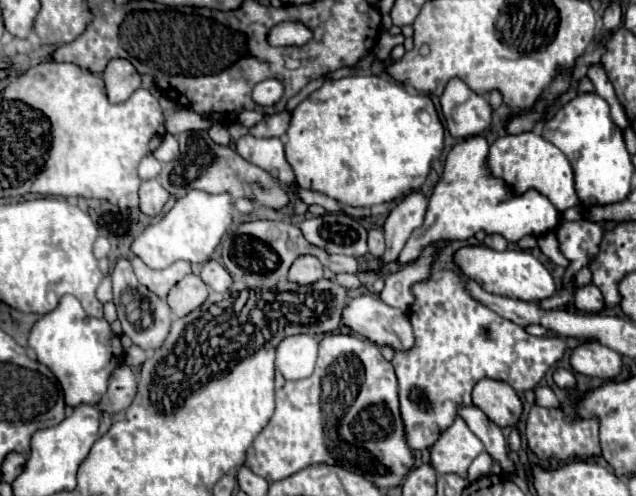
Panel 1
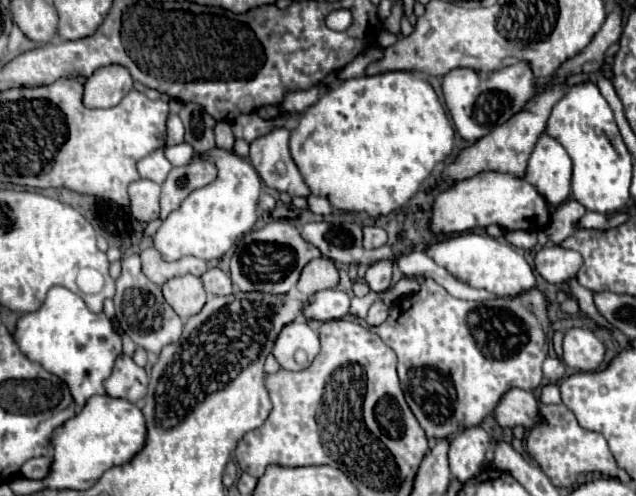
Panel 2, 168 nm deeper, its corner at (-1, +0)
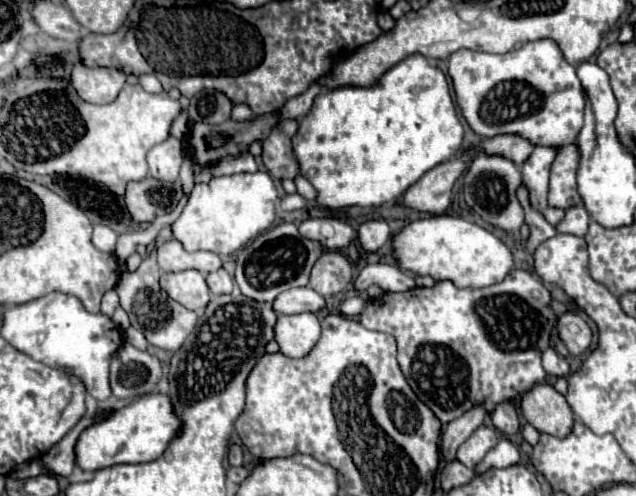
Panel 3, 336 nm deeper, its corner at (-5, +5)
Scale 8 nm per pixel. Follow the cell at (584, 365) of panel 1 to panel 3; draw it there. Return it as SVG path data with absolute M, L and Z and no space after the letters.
M565 312L563 316L559 316L557 332L573 356L581 356L593 342L589 324L575 312Z

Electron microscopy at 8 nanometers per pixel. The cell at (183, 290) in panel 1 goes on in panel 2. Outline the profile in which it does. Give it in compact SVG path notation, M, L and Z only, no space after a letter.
M183 275L183 277L173 277L165 281L163 297L175 309L175 313L183 321L187 321L189 317L197 315L203 309L207 293L199 277Z

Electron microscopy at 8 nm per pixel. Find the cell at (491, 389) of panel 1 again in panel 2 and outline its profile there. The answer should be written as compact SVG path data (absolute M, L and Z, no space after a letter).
M511 389L501 399L501 405L495 409L495 419L501 427L517 427L533 429L541 423L539 415L539 399L531 391L523 389Z

